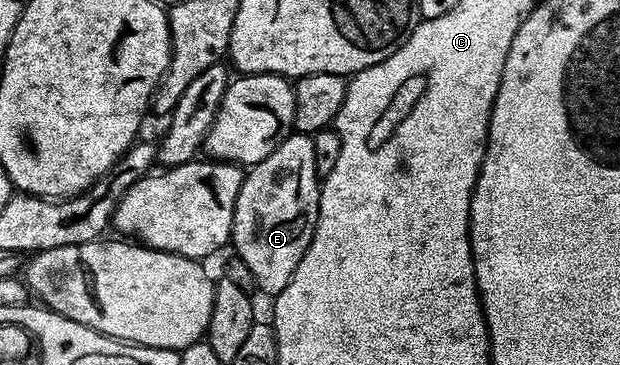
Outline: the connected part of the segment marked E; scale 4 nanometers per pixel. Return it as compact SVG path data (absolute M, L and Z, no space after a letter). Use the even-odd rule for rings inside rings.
M292 132L280 141L279 145L273 148L273 152L269 152L269 156L265 156L265 160L261 160L255 166L250 167L243 175L243 183L241 184L241 192L237 192L237 204L233 208L233 228L231 229L231 242L235 246L234 253L248 265L250 272L253 274L253 280L256 287L260 291L262 289L268 296L280 294L287 287L289 280L293 276L293 272L297 268L297 264L301 264L301 256L305 256L305 252L309 248L309 244L313 240L313 232L317 224L317 216L319 215L319 188L321 179L315 173L315 165L313 164L313 140L309 134L301 134Z

